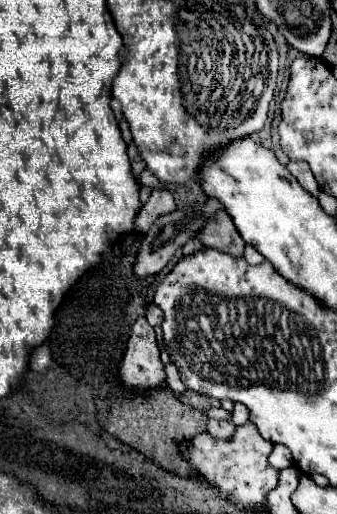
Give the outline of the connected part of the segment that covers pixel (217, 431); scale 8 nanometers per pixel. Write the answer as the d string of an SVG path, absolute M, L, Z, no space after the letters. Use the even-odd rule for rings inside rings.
M214 419L208 421L208 433L212 437L218 437L218 439L226 439L228 441L228 439L232 439L234 431L236 431L236 425L230 423L230 421L214 421Z

